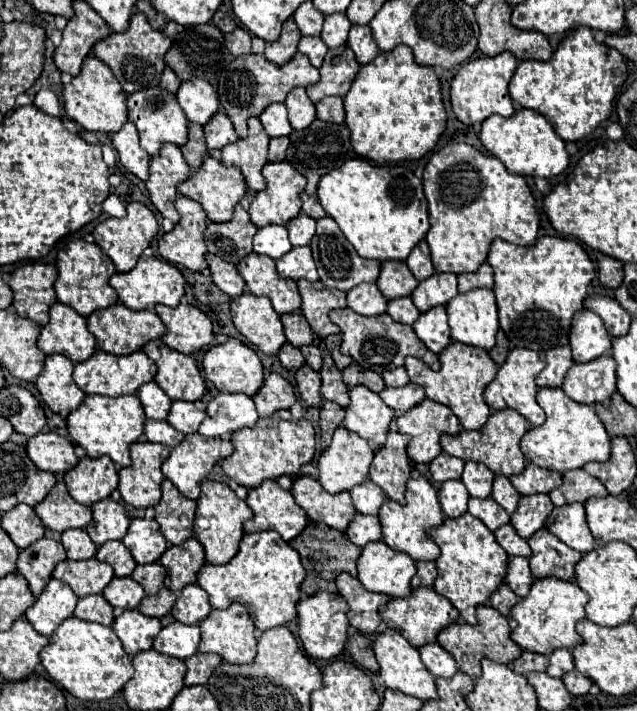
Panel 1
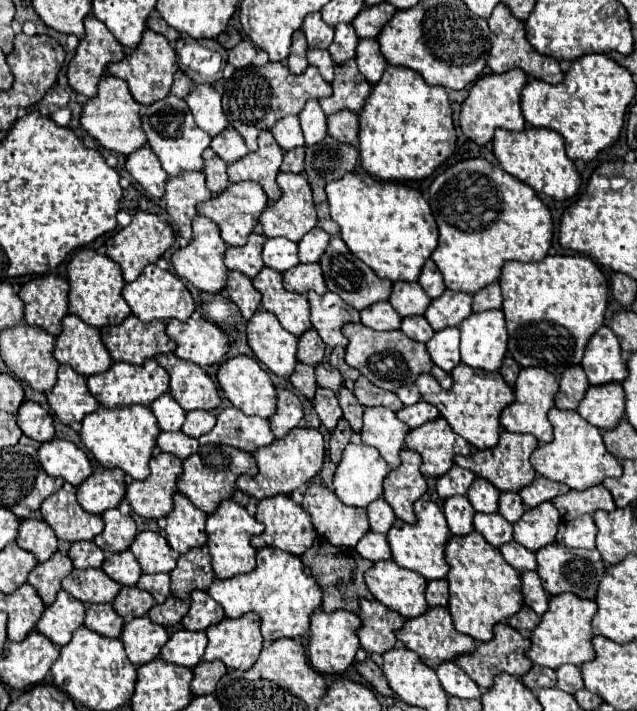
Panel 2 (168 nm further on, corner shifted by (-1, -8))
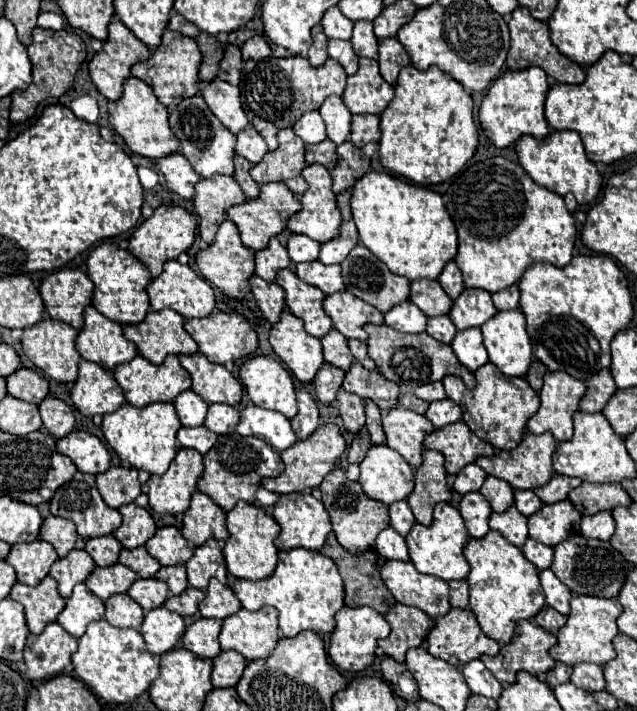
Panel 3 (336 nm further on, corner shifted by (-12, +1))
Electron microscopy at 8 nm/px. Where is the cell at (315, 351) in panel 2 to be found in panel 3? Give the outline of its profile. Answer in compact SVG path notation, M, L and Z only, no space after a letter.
M332 330L330 334L326 334L322 338L322 346L324 346L326 362L344 370L344 372L348 372L350 364L354 362L354 356L348 348L348 340L338 330Z

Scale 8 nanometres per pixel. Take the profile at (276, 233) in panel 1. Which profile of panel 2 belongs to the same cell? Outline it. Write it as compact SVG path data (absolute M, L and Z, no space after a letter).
M273 237L267 239L263 245L263 263L279 273L285 273L293 265L299 263L297 259L297 243L285 239L285 237Z

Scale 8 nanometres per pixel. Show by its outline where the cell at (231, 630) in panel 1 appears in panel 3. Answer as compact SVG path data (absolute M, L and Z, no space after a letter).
M264 606L260 612L240 608L238 614L232 614L222 622L222 650L236 650L246 660L268 658L278 640L278 612L272 606Z

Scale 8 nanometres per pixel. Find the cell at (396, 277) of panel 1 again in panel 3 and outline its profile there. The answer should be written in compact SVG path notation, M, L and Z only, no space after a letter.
M414 280L410 290L410 300L426 316L442 316L442 314L448 314L452 308L452 300L442 290L438 280Z

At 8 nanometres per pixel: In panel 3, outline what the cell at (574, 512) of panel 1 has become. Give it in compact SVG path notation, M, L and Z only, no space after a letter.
M598 512L594 516L582 518L582 536L610 540L614 534L614 518L610 512Z

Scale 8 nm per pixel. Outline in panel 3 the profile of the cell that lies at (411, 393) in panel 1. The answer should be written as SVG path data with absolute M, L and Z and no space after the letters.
M446 398L446 400L440 400L440 402L432 402L428 412L426 412L426 418L436 428L444 428L448 424L454 424L454 422L462 420L462 408Z

